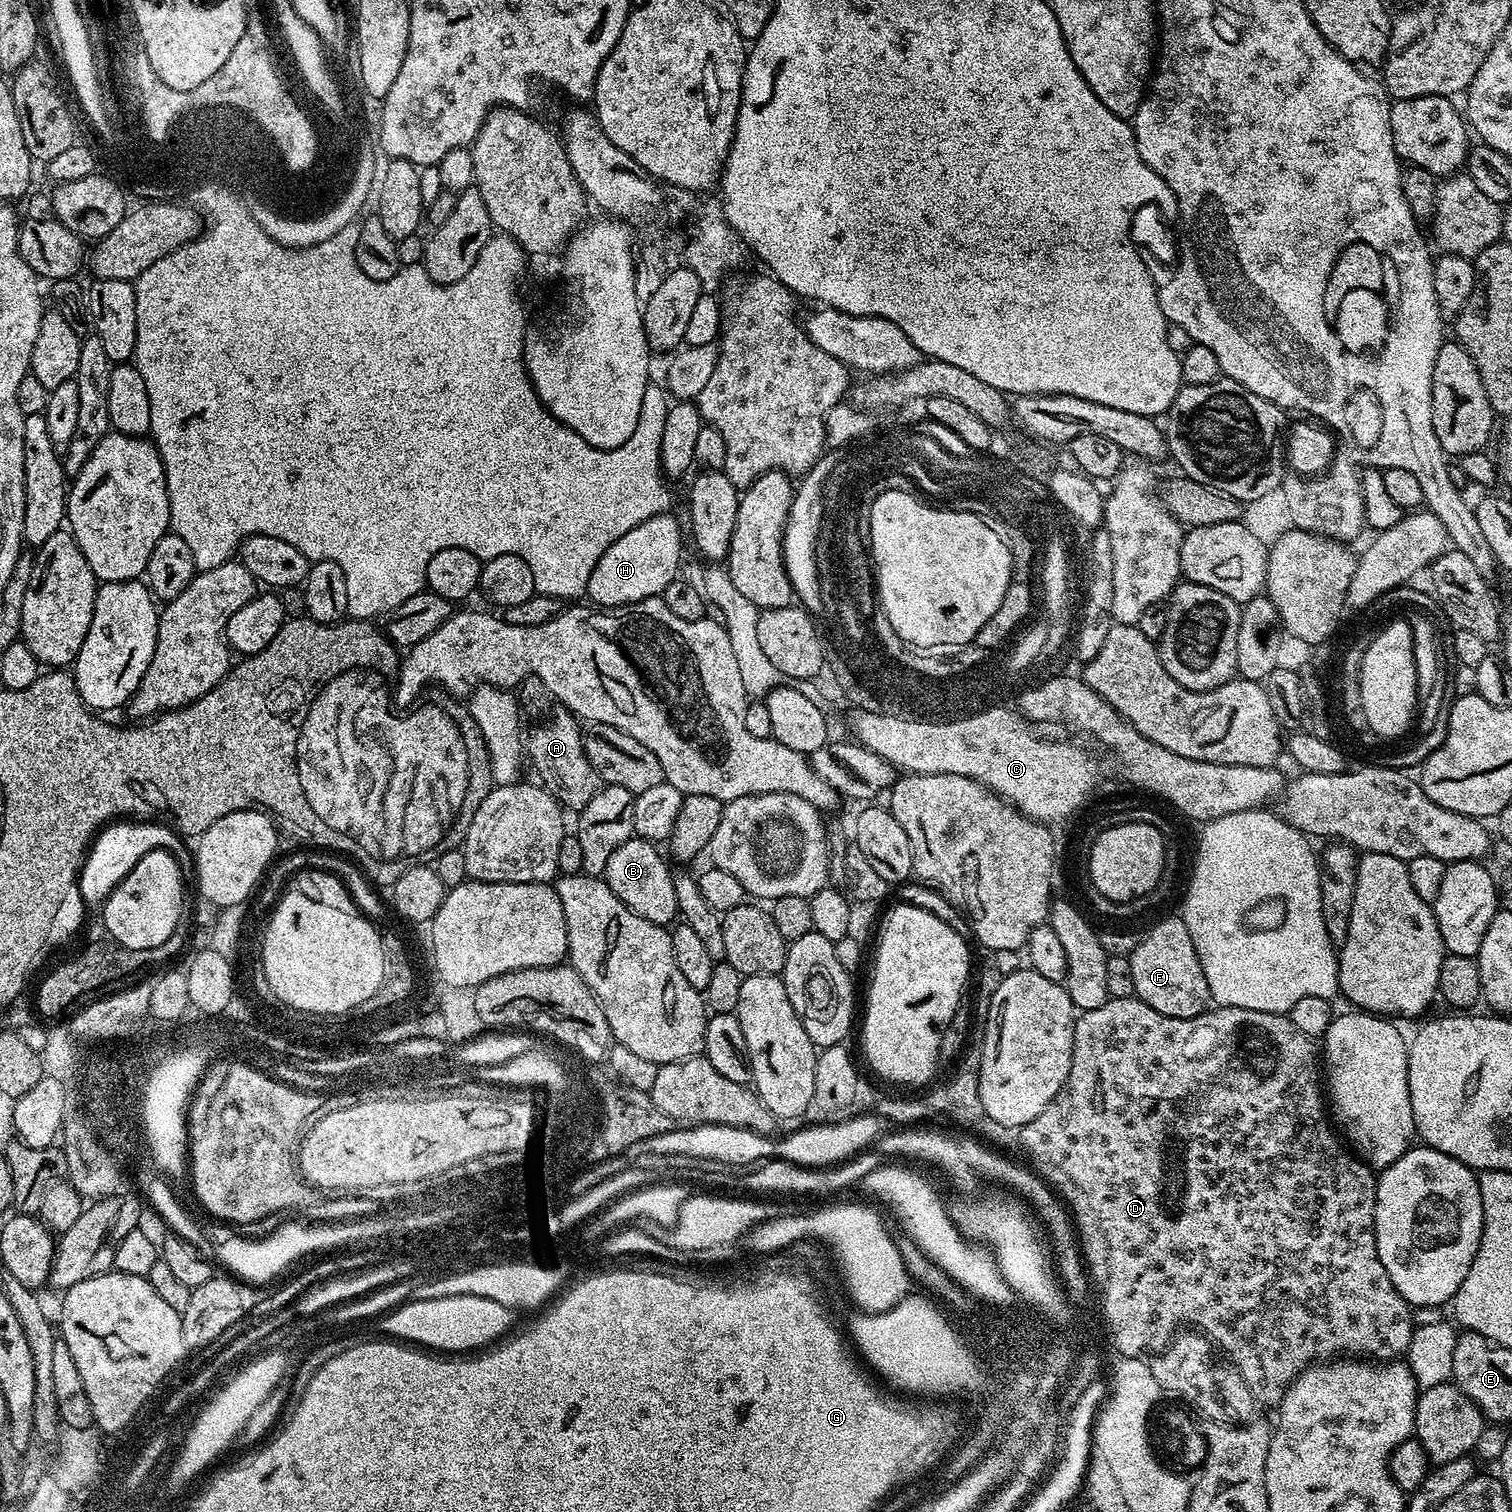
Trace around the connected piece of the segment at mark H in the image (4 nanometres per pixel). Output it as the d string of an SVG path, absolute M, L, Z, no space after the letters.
M672 514L652 516L646 522L626 530L626 534L622 534L622 538L618 538L618 542L610 545L606 554L602 554L602 558L598 558L598 566L594 566L594 574L590 574L587 599L592 599L591 603L601 609L615 610L636 604L639 600L645 600L651 596L660 596L666 590L666 586L670 586L670 582L677 579L679 572L676 571L680 568L680 555L684 552L684 540L686 544L685 533L684 536L680 533L680 524L672 517Z

